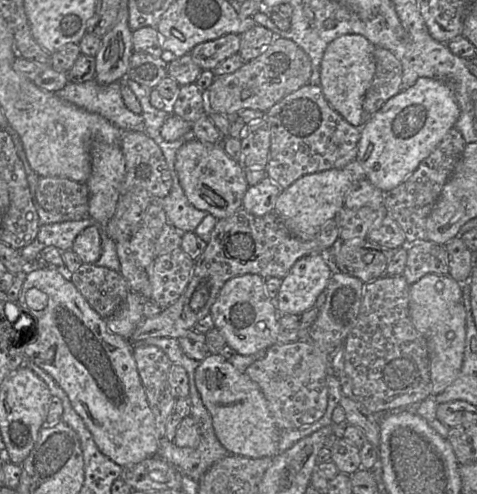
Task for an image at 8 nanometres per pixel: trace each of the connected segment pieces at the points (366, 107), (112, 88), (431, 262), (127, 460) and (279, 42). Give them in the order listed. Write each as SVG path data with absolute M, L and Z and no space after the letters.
M374 48L375 75L363 103L364 124L385 104L398 94L402 82L402 65L395 55L384 48Z
M96 79L83 83L68 82L65 87L55 92L59 97L89 112L97 113L118 127L121 131L145 132L145 123L141 115L130 111L123 100L121 86L126 82L113 82L107 85L100 84Z
M424 239L408 244L407 251L407 262L402 275L408 284L412 285L430 273L449 274L448 253L444 245Z
M38 260L33 267L27 268L25 272L27 276L23 283L17 305L20 308L21 313L31 316L33 319L33 325L31 325L29 328L23 327L22 333L18 331L16 332L20 335L20 338L23 338L23 353L26 358L47 372L64 390L73 409L83 419L85 425L92 433L98 449L113 462L122 467L126 467L128 465L139 463L149 457L157 456L156 454L159 448L160 437L156 431L154 415L152 409L149 406L145 388L141 382L137 364L133 357L133 343L113 333L108 328L106 320L100 317L100 315L89 305L87 300L78 291L66 273L61 273L52 266L43 265L42 262Z
M276 36L263 54L245 62L231 74L215 77L206 91L207 111L227 117L233 117L243 109L266 113L281 99L309 83L311 73L311 60L306 52L292 40Z

